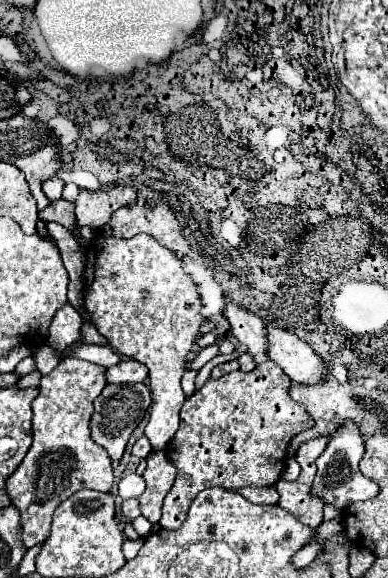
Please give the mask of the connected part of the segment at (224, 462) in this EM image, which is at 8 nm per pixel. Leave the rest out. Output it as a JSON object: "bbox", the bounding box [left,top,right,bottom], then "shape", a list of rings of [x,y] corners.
{"bbox":[163,361,315,529],"shape":[[[265,361],[259,363],[253,371],[231,371],[219,379],[209,379],[199,391],[193,393],[181,407],[181,427],[175,437],[167,443],[167,457],[177,467],[177,479],[163,501],[163,529],[177,529],[183,525],[187,517],[187,509],[191,499],[207,487],[225,487],[229,491],[239,491],[243,487],[269,487],[275,485],[285,467],[285,449],[289,441],[301,433],[311,429],[315,423],[307,411],[295,403],[289,395],[291,379],[283,373],[277,363]]]}

